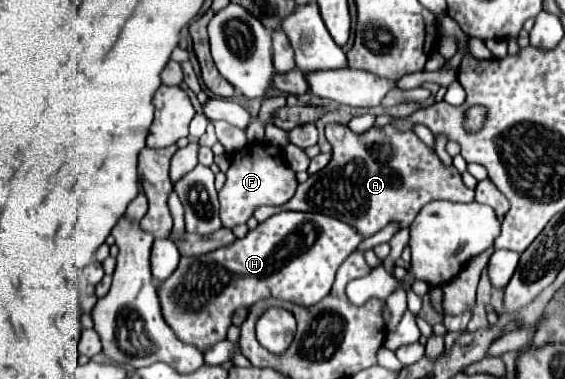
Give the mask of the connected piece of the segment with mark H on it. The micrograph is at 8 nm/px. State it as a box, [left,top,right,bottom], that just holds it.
[157,211,363,353]

